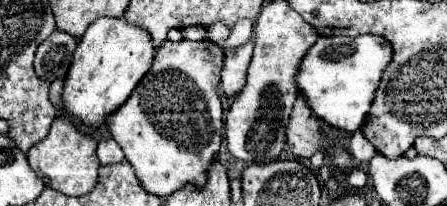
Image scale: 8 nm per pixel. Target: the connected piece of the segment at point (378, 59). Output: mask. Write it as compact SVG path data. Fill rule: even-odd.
M365 34L349 38L347 44L341 44L341 36L319 36L299 64L295 86L319 120L329 126L355 132L361 128L371 108L375 88L379 86L383 68L387 68L389 62L391 46L387 46L387 40L379 36Z

